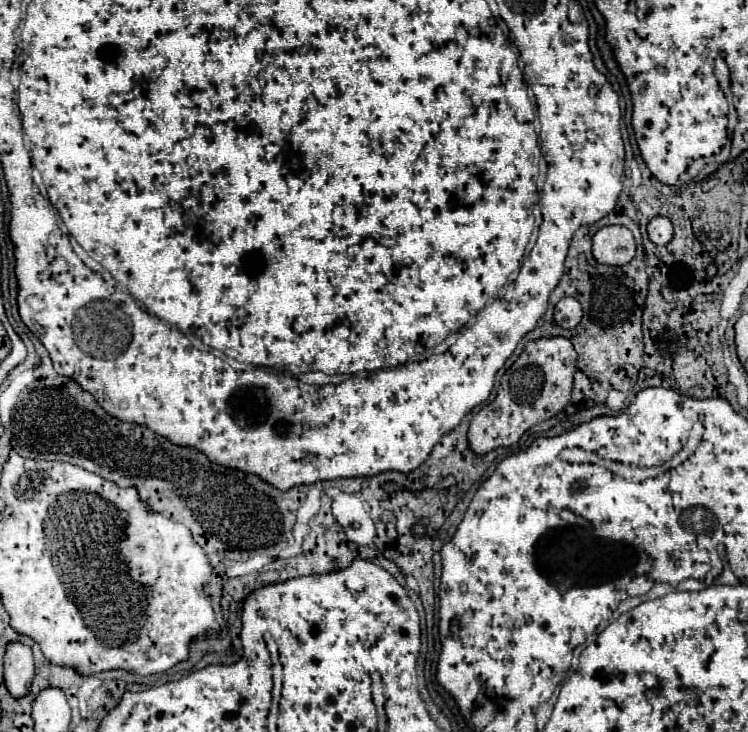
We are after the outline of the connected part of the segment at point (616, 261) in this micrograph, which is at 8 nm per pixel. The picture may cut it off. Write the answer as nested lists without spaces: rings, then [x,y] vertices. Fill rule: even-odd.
[[[604,226],[594,234],[592,252],[600,264],[624,266],[634,258],[636,242],[634,242],[634,236],[628,228]]]

